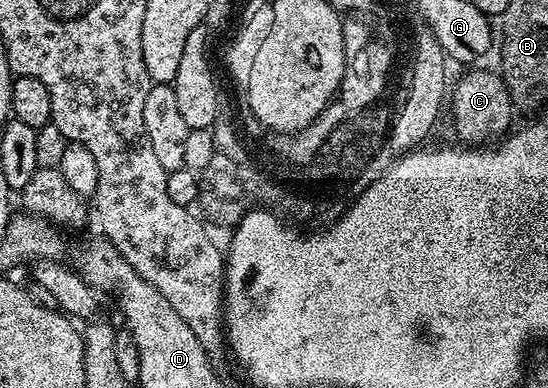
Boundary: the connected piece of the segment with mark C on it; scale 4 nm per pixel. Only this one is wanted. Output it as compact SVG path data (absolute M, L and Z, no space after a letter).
M482 66L466 70L458 81L453 81L448 92L448 114L454 119L454 132L466 146L486 146L511 131L510 119L516 113L516 105L508 94L508 86L497 71L485 72Z

